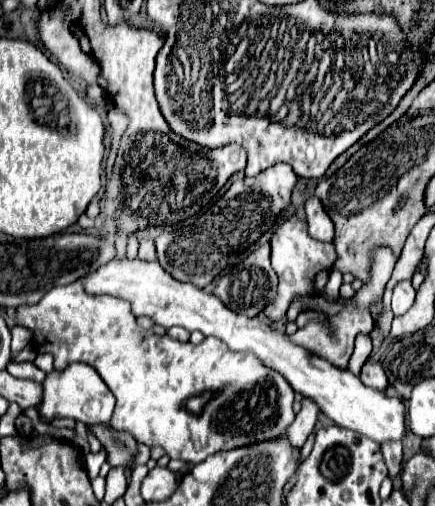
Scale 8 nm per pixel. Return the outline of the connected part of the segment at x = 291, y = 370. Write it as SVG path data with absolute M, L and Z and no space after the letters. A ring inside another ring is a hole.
M112 259L106 265L82 275L78 281L82 283L88 295L108 293L120 297L130 303L134 315L146 315L164 329L180 325L188 331L202 331L204 335L214 335L222 339L232 351L250 351L256 357L266 355L260 359L268 363L268 367L276 367L276 371L280 371L286 377L286 381L292 385L294 391L316 401L320 411L340 427L366 435L376 443L402 441L408 431L406 407L400 397L388 397L376 389L366 387L348 369L338 369L330 365L326 359L310 355L308 349L304 347L292 349L294 343L288 341L282 329L276 329L270 323L260 321L258 317L250 319L246 315L230 311L228 307L224 307L224 303L220 303L216 295L206 293L192 283L182 283L172 275L168 275L168 271L164 271L158 261L148 263L142 259L134 261Z

